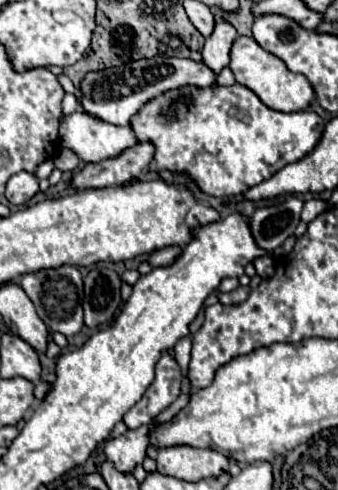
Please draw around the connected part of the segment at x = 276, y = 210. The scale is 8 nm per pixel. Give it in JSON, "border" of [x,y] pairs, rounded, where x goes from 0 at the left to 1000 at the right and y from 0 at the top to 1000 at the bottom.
{"border":[[[855,400],[831,416],[760,424],[743,441],[743,473],[754,494],[784,510],[825,506],[885,457],[896,412],[879,400]]]}

